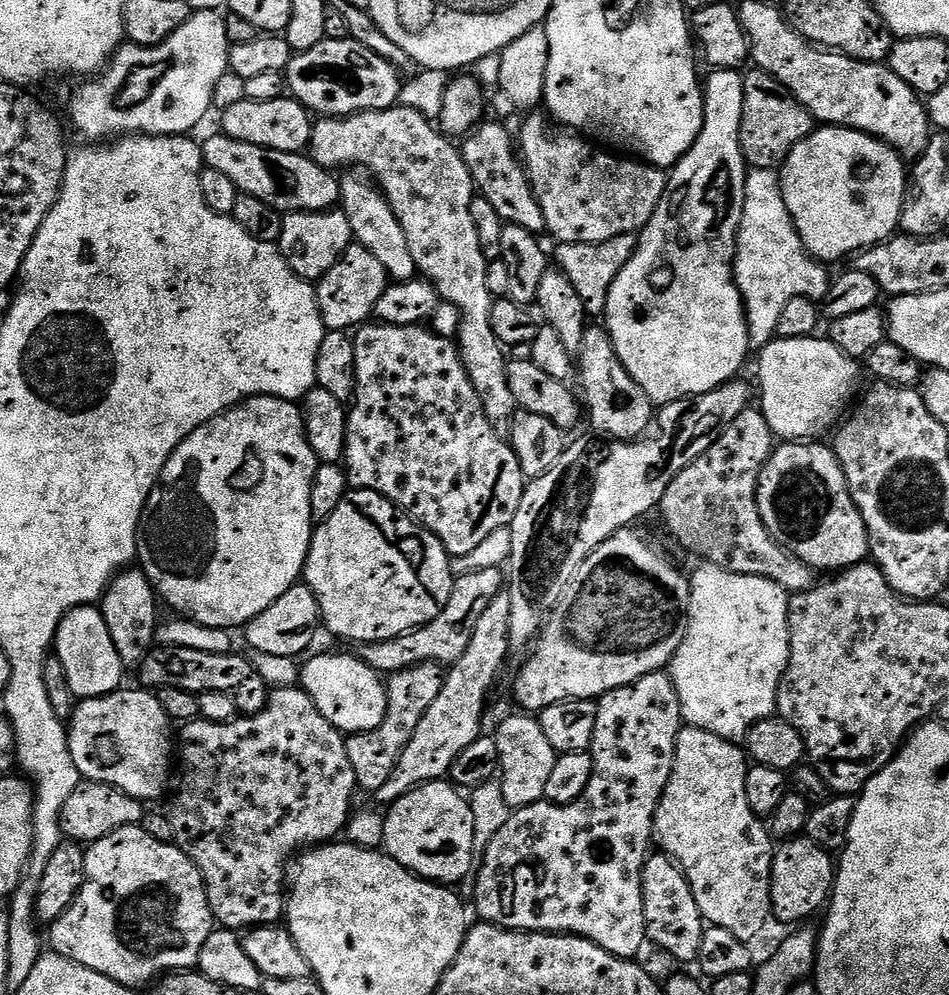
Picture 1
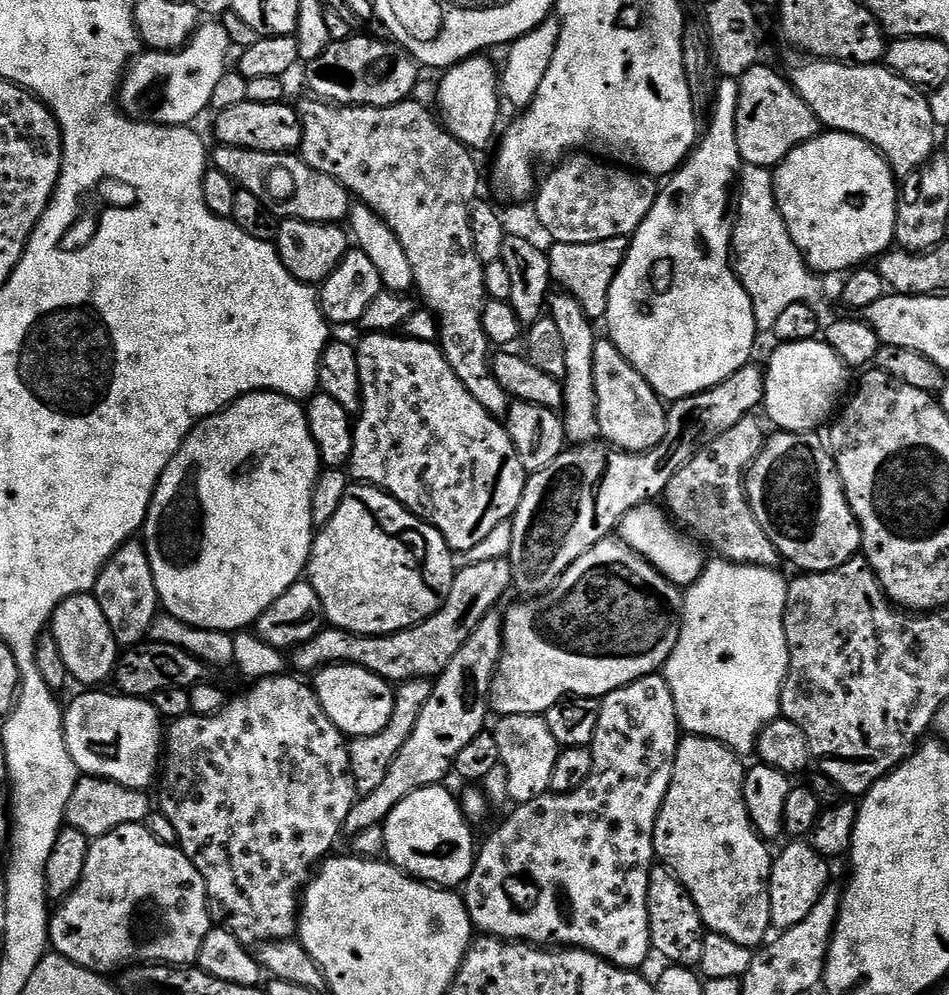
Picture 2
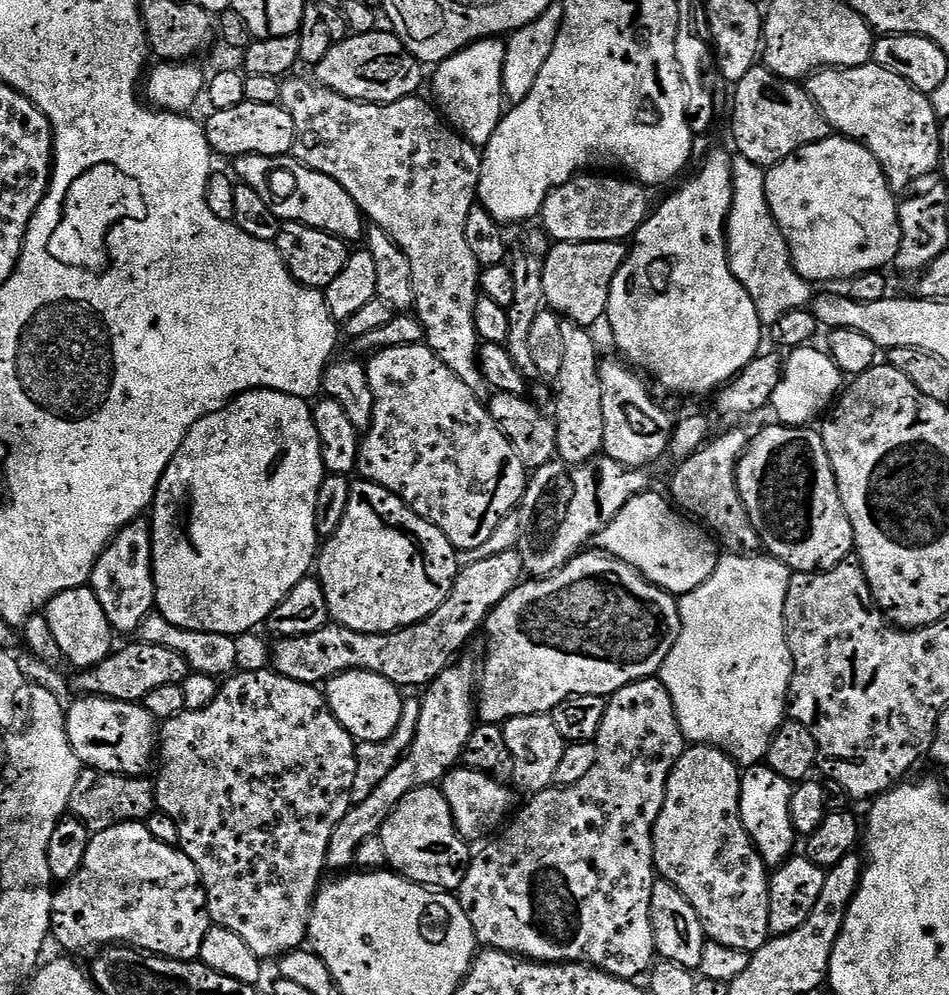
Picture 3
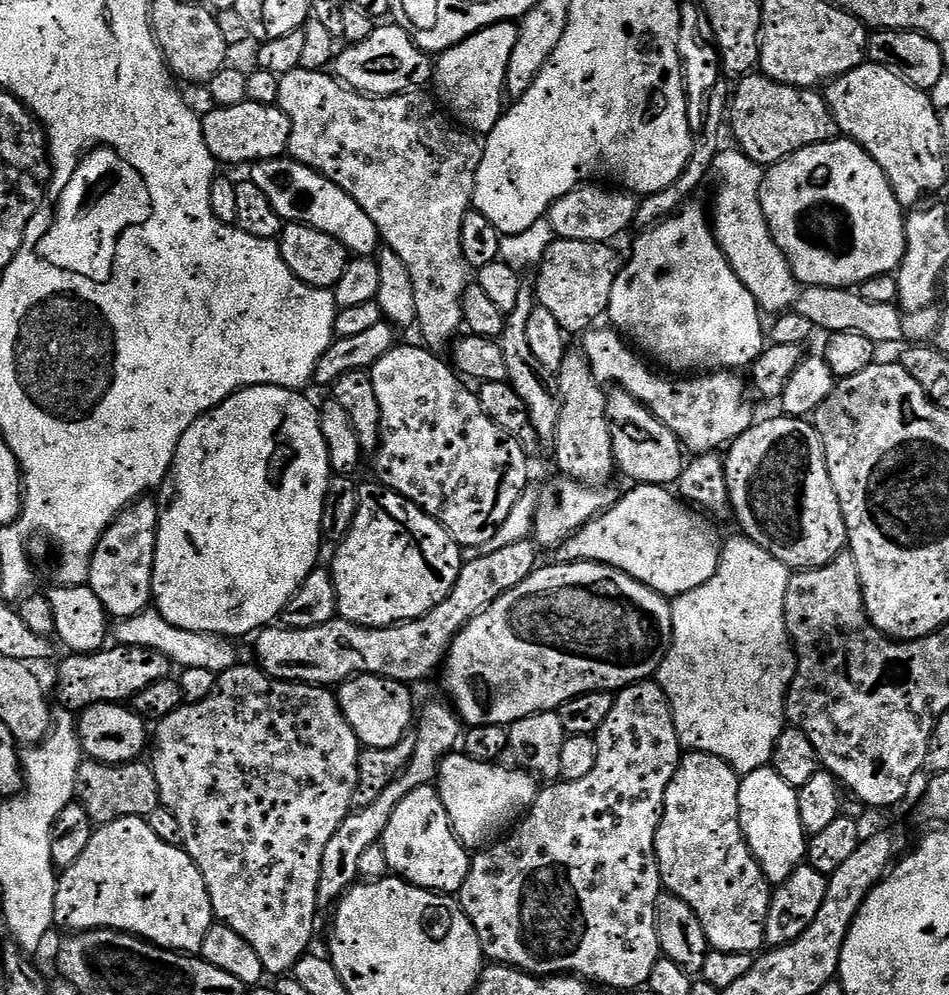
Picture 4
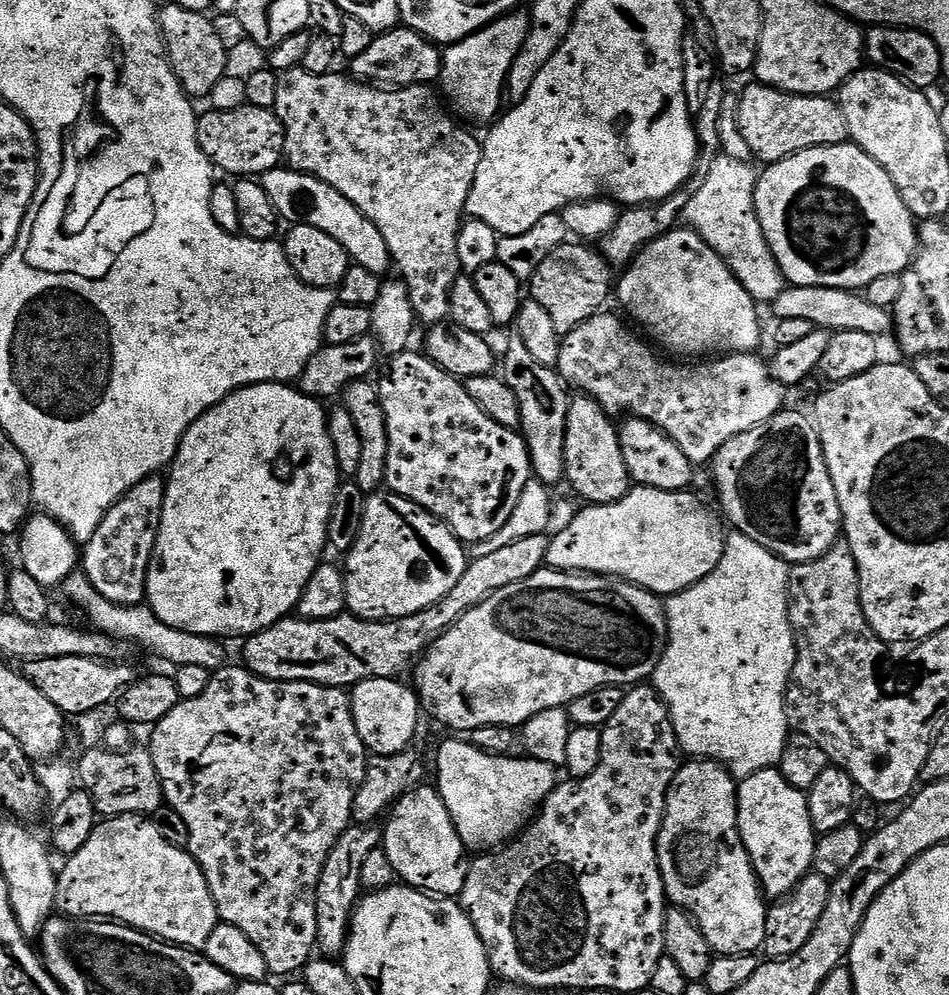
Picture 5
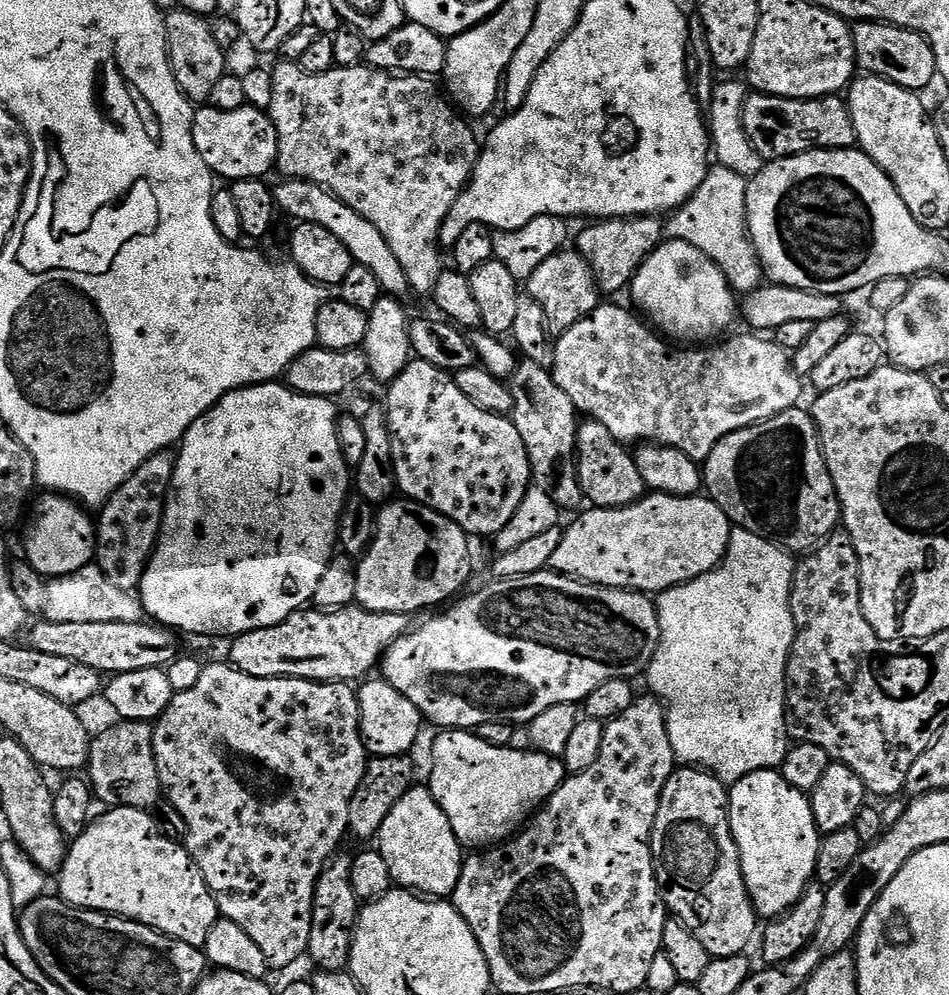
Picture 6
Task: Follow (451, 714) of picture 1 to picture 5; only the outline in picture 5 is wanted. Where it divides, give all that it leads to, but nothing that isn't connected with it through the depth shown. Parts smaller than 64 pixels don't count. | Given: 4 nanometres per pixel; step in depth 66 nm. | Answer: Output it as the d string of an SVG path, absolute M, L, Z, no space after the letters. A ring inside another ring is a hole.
M350 826L334 842L334 850L322 866L322 878L318 878L316 909L318 910L318 934L316 952L324 958L340 958L348 944L352 926L352 912L362 899L362 862L370 850L381 847L382 832L376 826Z

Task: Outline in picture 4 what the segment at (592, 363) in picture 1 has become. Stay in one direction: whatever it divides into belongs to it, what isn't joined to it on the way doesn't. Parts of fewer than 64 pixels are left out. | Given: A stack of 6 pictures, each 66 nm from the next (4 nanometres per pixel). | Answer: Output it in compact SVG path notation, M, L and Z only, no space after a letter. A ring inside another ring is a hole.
M612 390L607 398L608 425L619 475L629 476L636 484L675 485L686 463L686 452L680 439L628 392Z

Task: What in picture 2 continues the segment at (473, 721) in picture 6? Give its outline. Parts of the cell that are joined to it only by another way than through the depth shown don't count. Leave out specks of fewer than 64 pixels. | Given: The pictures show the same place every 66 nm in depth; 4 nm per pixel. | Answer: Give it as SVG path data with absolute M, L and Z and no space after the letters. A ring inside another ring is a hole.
M609 538L598 542L578 562L574 562L562 574L552 591L539 598L528 598L524 604L516 604L512 609L504 612L504 649L500 655L500 667L496 669L496 676L492 679L492 694L490 697L490 708L497 717L517 716L539 716L550 711L559 700L569 696L595 696L603 698L614 690L626 686L643 676L651 676L657 670L663 669L668 660L668 655L674 650L674 646L680 637L680 621L684 615L684 592L677 585L671 584L661 572L650 562L646 562L630 546L626 546L619 538Z

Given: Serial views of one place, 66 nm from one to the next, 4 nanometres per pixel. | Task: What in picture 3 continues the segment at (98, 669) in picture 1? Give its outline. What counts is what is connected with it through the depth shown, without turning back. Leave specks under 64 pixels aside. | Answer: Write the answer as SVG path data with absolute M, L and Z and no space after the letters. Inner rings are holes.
M91 587L66 590L56 595L44 609L44 615L50 623L50 630L54 633L54 642L58 642L64 660L72 663L73 669L92 668L114 651L112 627Z

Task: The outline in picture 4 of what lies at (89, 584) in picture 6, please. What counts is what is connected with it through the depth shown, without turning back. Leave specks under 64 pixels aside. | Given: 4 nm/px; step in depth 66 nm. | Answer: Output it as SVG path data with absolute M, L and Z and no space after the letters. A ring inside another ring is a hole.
M149 606L143 612L134 614L125 620L116 620L114 640L117 645L125 648L142 646L146 650L158 650L158 654L166 654L166 658L181 669L210 670L219 674L235 668L238 663L236 648L232 645L235 643L229 637L219 636L213 632L182 630L166 622L166 618L162 618L162 614L154 606Z

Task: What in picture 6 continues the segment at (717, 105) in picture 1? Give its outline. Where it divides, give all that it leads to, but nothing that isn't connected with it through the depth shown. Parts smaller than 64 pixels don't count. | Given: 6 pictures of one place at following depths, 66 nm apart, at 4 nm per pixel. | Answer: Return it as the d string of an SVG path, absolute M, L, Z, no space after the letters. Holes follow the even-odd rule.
M665 239L659 244L634 274L631 292L635 307L665 337L676 342L715 341L738 320L737 293L732 291L716 263L702 254L698 246L690 246L690 242Z

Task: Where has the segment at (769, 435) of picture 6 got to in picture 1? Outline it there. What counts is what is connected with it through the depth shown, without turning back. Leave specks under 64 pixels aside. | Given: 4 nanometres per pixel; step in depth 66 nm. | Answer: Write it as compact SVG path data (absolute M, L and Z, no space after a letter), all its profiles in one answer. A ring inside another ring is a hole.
M780 442L773 447L772 456L764 464L758 478L756 491L758 510L766 530L788 552L793 552L802 562L814 570L843 570L863 564L869 559L868 527L854 506L854 498L848 489L846 474L838 462L835 451L824 442Z

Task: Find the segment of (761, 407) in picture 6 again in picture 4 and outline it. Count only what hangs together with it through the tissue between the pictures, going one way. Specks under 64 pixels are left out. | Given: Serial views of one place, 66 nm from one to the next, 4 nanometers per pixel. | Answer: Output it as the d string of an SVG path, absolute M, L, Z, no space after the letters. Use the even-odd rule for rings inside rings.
M593 326L582 336L582 351L592 373L601 385L615 386L642 402L642 406L649 408L654 418L658 418L658 422L666 425L680 439L681 445L689 453L699 454L723 449L738 439L747 428L752 427L754 417L752 400L748 397L750 388L745 377L744 380L740 377L743 375L732 370L721 370L696 374L691 378L659 376L647 364L649 361L619 331L608 326L600 327Z

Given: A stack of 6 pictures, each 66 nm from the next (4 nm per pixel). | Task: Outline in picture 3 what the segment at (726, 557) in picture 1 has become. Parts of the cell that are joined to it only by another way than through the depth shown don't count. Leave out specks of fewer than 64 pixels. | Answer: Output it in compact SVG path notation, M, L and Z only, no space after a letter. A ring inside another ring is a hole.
M732 428L721 436L715 436L705 442L693 456L679 461L677 468L680 469L672 476L671 499L675 507L699 521L729 553L759 553L762 548L760 535L758 530L754 530L754 522L750 522L750 514L746 514L746 506L742 506L742 494L738 494L736 481L738 462L748 449L749 433L744 433L740 428Z

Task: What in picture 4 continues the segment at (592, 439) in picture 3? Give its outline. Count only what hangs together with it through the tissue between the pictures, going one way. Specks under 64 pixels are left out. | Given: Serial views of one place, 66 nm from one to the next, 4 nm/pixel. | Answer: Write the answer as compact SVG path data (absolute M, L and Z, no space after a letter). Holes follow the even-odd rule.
M569 350L564 356L564 361L558 373L560 382L560 413L558 414L558 430L556 437L552 439L551 451L556 451L556 464L559 471L569 480L576 480L580 484L589 486L604 486L609 483L612 472L617 471L616 459L614 458L614 446L612 435L608 425L608 398L605 389L590 370L588 359L583 351Z

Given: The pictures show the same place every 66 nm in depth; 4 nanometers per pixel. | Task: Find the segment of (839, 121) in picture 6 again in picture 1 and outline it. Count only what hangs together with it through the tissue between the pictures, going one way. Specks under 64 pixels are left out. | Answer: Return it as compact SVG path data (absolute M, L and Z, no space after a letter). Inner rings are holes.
M752 70L744 76L744 101L742 102L742 126L740 127L740 145L745 161L752 168L779 169L784 159L814 130L812 116L769 74Z

